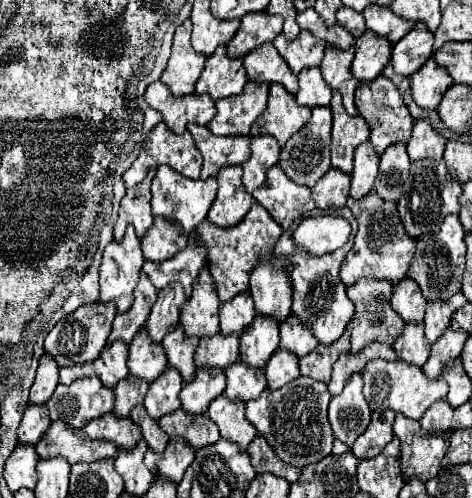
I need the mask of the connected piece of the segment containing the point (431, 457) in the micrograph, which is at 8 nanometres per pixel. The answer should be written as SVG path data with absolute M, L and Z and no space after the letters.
M395 416L393 432L401 440L401 468L405 480L417 476L427 482L441 470L441 460L449 446L445 434L429 434L421 428L419 420L405 416Z

